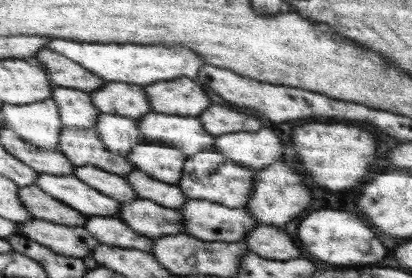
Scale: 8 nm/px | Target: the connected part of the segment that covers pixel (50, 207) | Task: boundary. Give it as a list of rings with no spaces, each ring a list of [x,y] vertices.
[[[33,184],[20,188],[20,196],[35,218],[70,227],[83,227],[89,220],[89,215],[67,206],[67,203],[49,196]]]

